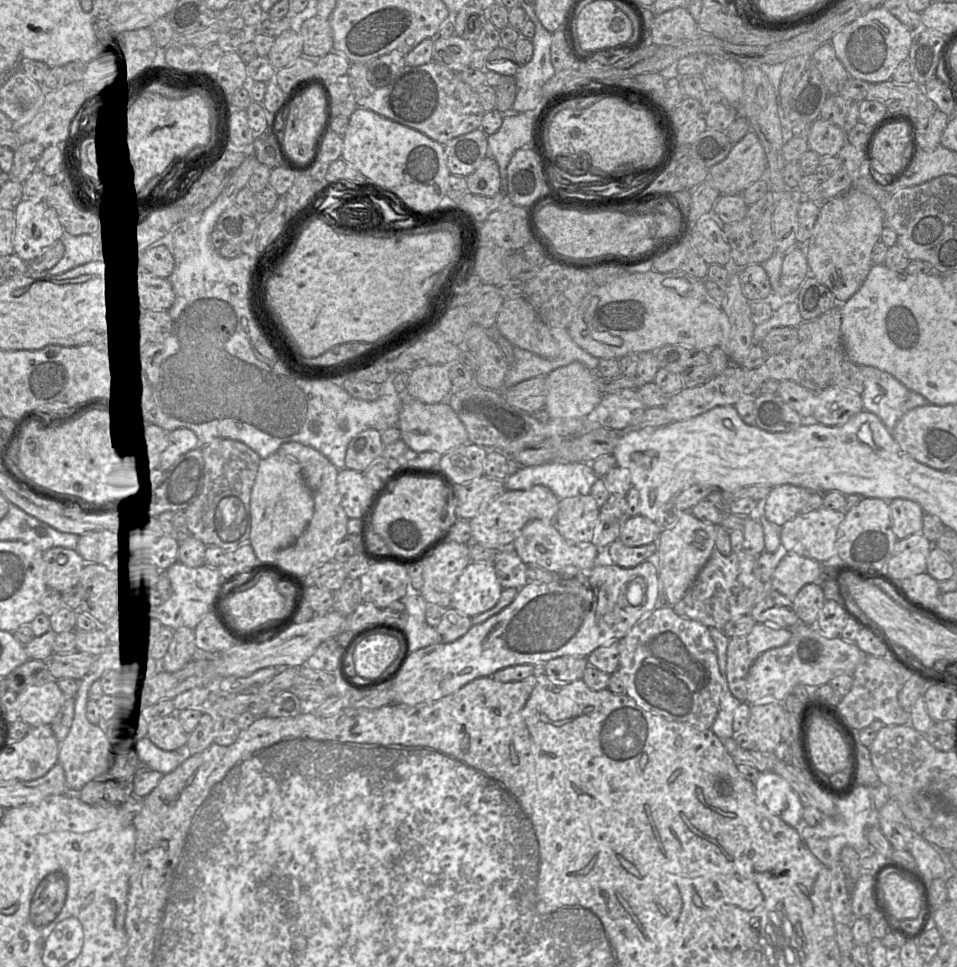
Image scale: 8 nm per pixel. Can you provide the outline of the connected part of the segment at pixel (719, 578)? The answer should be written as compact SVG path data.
M714 548L708 561L687 590L684 597L672 606L673 611L707 626L723 630L725 624L733 618L748 615L754 605L766 594L767 585L754 574L757 555L741 550L723 556Z

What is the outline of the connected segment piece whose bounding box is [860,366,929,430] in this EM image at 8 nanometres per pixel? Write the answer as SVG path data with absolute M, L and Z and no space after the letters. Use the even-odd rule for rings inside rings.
M860 366L864 379L864 390L860 394L863 410L875 414L883 424L892 430L898 420L909 410L929 403L922 395L908 389L891 374L871 366Z

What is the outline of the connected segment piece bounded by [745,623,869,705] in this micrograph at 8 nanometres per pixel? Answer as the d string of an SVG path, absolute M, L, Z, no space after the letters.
M799 623L792 630L789 642L762 653L752 664L746 680L746 700L750 705L783 703L799 684L821 686L839 675L852 675L866 655L855 642L840 637L826 638L816 626Z

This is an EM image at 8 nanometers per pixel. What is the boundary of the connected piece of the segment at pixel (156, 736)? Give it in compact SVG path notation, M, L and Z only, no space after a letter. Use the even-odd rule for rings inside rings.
M176 715L151 719L148 739L165 751L177 751L186 747L188 734Z

